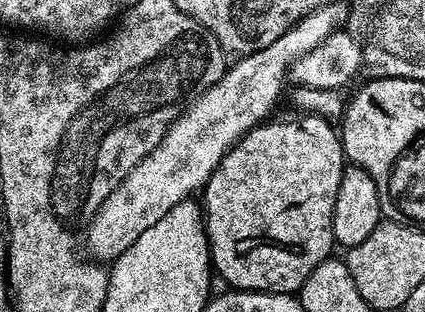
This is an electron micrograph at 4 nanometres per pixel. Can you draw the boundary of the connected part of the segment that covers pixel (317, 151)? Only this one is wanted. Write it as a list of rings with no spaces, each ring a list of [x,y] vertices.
[[[302,114],[301,119],[285,119],[282,123],[262,122],[260,125],[241,136],[228,151],[221,157],[221,162],[211,173],[206,181],[203,194],[203,218],[205,221],[205,236],[209,239],[209,258],[214,272],[217,271],[229,282],[230,288],[238,291],[270,291],[280,295],[300,292],[301,286],[311,277],[311,273],[324,259],[334,254],[333,242],[333,210],[335,209],[335,197],[339,193],[339,181],[343,177],[347,160],[345,151],[341,148],[341,136],[338,128],[330,120],[320,119],[318,115]]]

